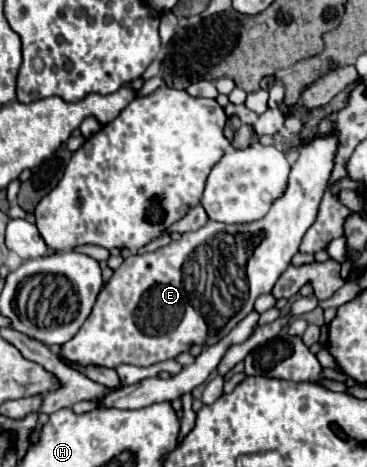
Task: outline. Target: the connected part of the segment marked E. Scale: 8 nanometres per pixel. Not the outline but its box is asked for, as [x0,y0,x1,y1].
[59,132,339,366]

